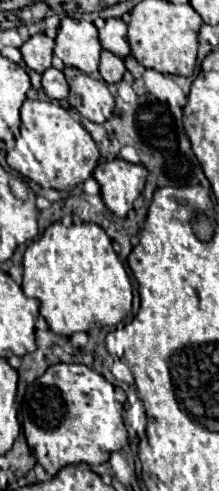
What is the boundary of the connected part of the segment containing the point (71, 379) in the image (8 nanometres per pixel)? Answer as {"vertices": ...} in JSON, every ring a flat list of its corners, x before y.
{"vertices":[[56,363,48,367,48,371,26,389,26,397,22,401,22,427,26,441,32,453,36,455,38,463,50,475,56,475,62,467,74,463,88,463,88,465,106,463,110,455,122,449,128,441,128,433,122,417,124,403,126,403,126,393,120,387,108,383,94,369,78,363]]}

